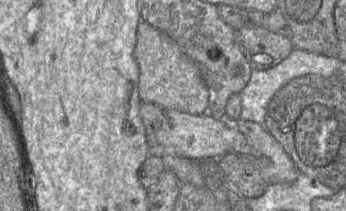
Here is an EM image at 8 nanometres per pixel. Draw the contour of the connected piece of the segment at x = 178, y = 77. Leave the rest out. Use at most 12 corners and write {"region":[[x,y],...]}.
{"region":[[142,19],[134,58],[142,102],[208,112],[198,66]]}

